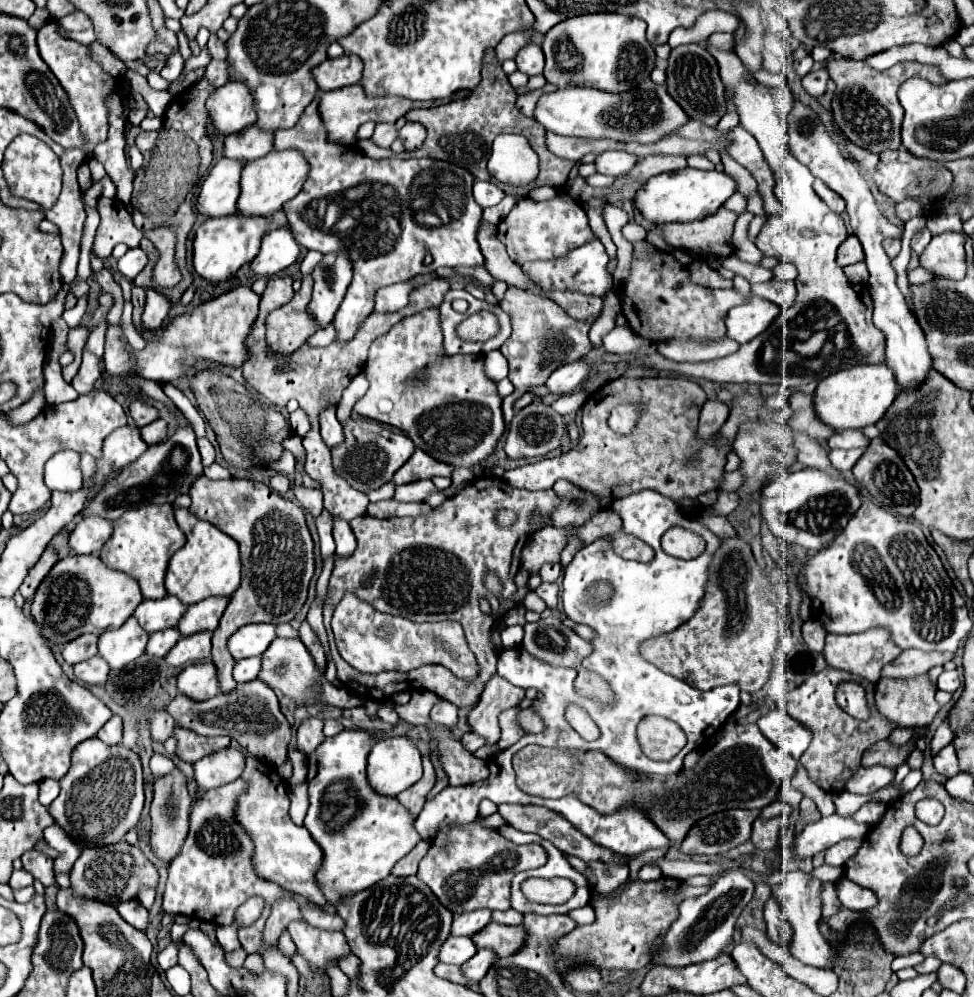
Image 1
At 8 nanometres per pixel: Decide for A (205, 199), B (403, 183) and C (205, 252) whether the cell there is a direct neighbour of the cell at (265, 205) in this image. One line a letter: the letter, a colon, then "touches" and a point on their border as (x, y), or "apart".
A: touches (238, 189)
B: touches (307, 172)
C: touches (251, 216)

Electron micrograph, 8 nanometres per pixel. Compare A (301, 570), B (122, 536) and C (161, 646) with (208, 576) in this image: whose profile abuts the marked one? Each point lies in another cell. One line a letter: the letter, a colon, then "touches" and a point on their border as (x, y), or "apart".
A: touches (227, 535)
B: touches (175, 552)
C: apart

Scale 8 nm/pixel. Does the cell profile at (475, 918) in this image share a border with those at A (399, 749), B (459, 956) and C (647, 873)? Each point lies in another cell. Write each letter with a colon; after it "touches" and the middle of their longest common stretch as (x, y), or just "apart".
A: apart
B: touches (460, 936)
C: apart

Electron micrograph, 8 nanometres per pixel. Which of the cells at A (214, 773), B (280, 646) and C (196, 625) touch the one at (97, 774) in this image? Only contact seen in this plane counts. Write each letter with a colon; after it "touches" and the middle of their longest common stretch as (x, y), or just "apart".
A: apart
B: apart
C: apart

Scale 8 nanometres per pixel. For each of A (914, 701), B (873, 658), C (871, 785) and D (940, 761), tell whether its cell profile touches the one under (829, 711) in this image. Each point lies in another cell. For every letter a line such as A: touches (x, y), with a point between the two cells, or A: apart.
A: touches (886, 719)
B: touches (848, 672)
C: touches (848, 777)
D: apart

